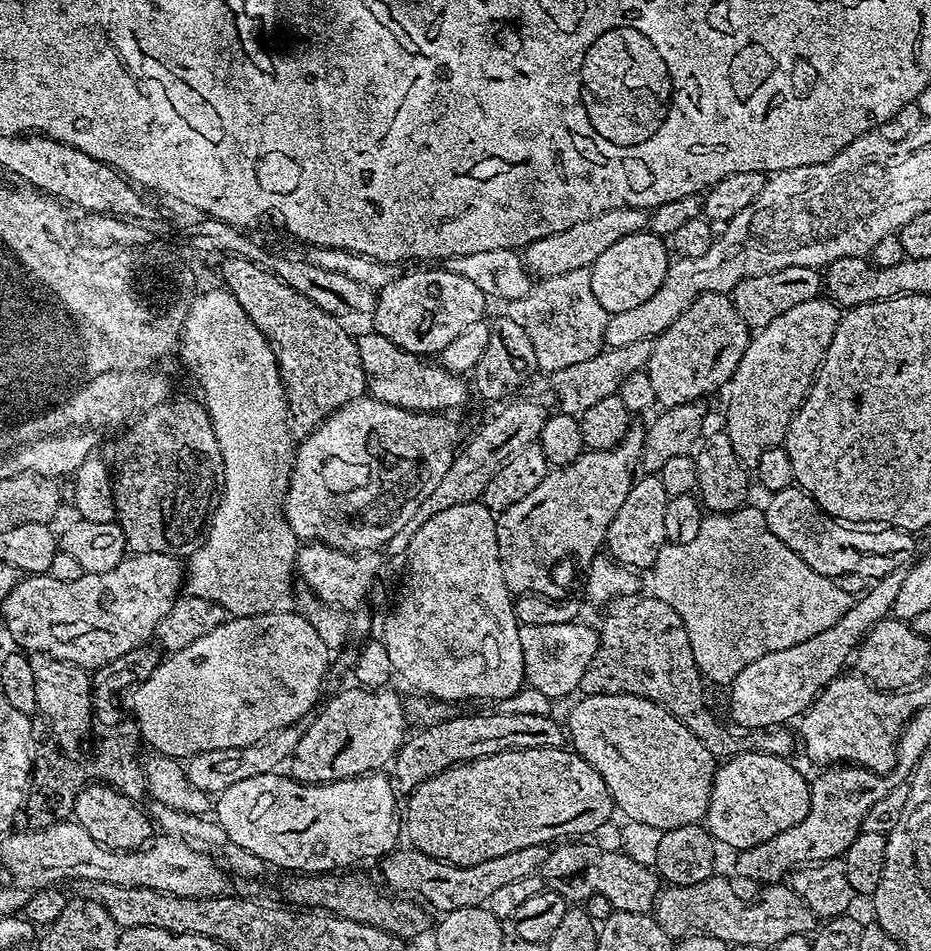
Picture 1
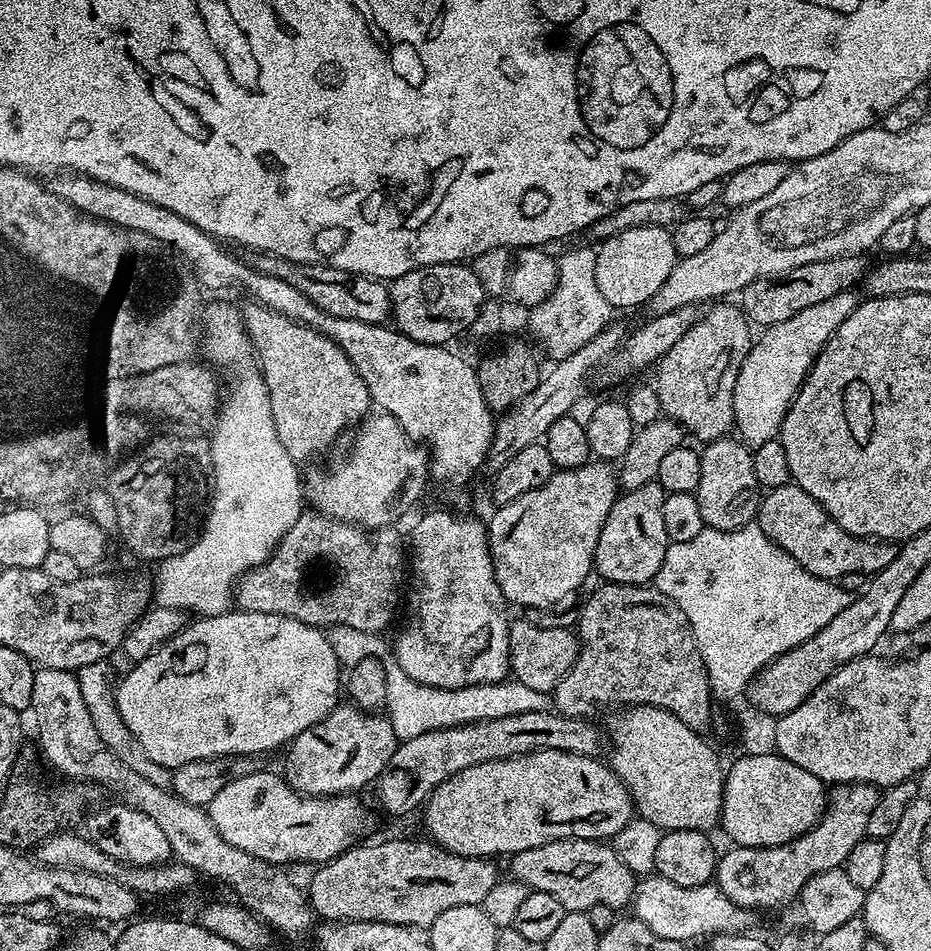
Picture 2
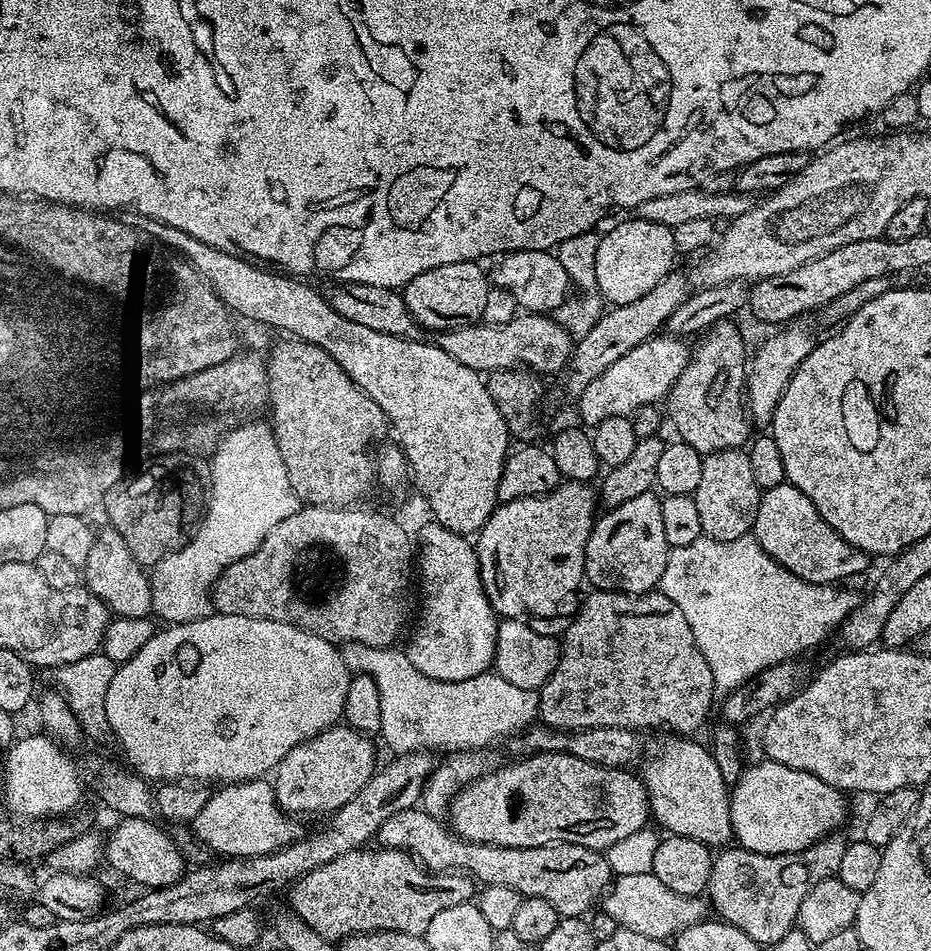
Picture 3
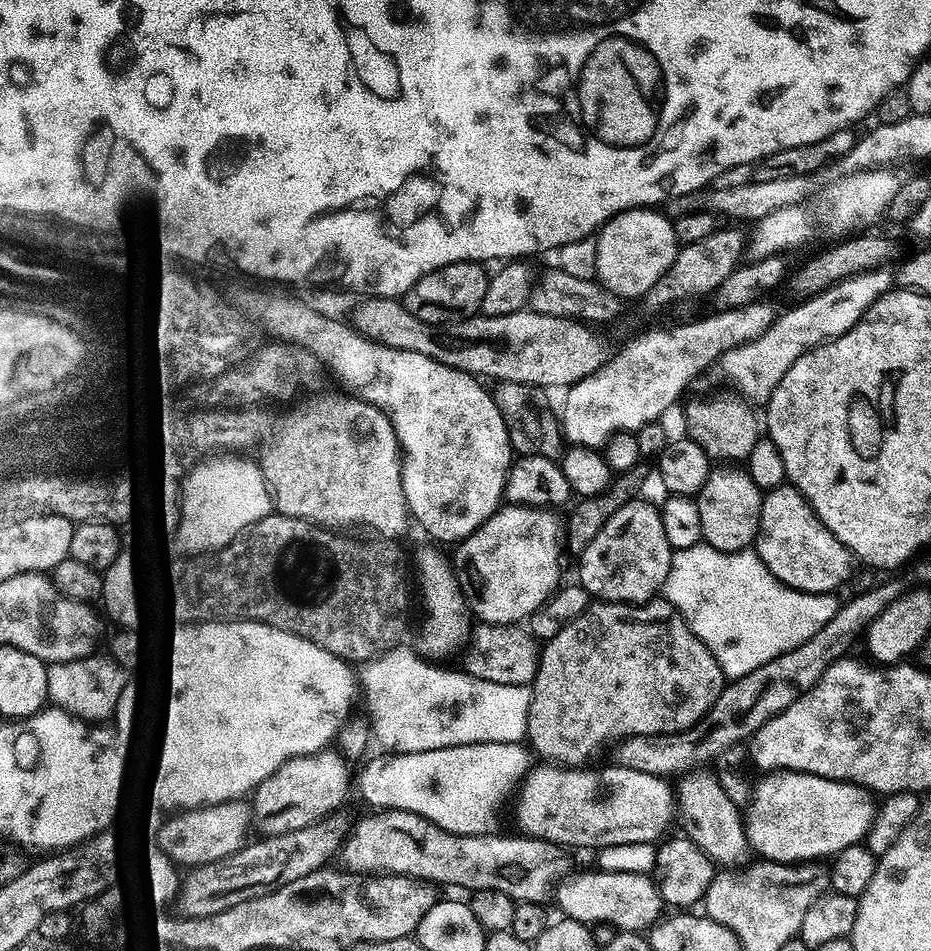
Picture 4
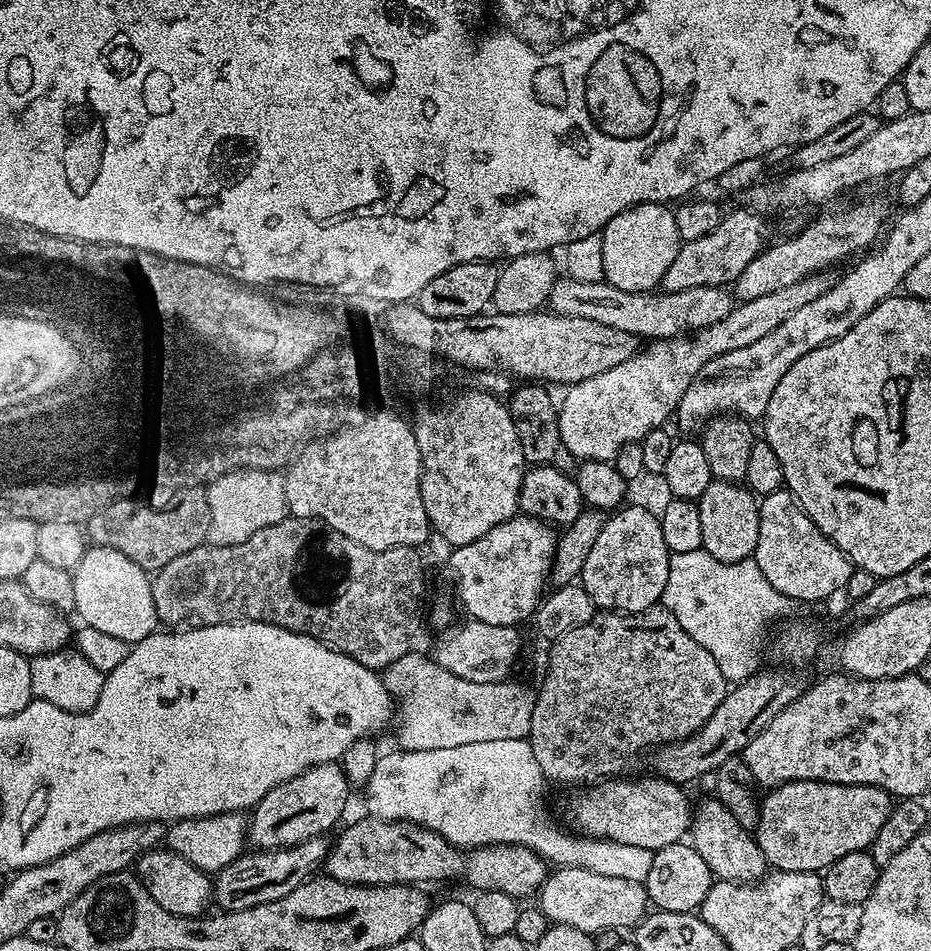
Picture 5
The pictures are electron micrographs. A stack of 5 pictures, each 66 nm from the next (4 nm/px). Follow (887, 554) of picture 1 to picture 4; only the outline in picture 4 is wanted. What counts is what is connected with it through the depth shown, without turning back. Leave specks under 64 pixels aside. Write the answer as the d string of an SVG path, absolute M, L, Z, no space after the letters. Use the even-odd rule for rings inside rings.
M787 482L781 484L779 488L767 489L763 493L763 498L754 550L762 558L766 570L770 570L770 574L774 574L774 578L778 578L786 586L803 592L835 593L836 588L842 587L843 589L854 573L852 551L842 542L838 542L838 538L834 538L830 530L826 530L826 526L810 506L808 499Z

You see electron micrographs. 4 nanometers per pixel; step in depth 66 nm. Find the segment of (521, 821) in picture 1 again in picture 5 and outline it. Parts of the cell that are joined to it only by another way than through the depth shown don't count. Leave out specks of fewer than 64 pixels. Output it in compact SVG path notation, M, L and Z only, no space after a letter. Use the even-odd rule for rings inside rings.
M609 778L579 789L580 792L568 804L567 823L579 835L593 840L613 840L626 846L638 846L652 853L671 844L681 843L689 835L692 827L693 805L688 805L688 796L683 787L663 778L652 780L624 780L628 778Z

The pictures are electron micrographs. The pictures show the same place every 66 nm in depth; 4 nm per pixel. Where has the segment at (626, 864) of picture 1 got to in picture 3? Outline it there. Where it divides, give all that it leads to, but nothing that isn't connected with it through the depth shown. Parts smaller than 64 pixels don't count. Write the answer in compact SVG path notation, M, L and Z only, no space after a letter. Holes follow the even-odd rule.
M420 806L398 810L398 814L386 818L386 822L382 822L380 827L378 840L385 848L397 848L410 853L429 872L459 872L471 876L473 881L481 885L510 886L510 890L518 890L521 898L525 896L546 898L546 902L554 906L554 910L561 918L580 918L591 913L594 908L592 903L595 900L597 903L603 897L614 879L612 867L603 851L577 844L547 844L537 848L507 848L493 844L475 844L457 836L451 827L446 826L443 819L430 815Z

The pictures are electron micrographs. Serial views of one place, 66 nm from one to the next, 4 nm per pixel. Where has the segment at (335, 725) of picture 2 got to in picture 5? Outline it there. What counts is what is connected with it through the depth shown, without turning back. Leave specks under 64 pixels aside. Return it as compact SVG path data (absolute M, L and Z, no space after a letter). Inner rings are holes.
M339 763L320 764L317 768L308 768L300 772L294 778L274 786L265 794L255 808L250 812L250 823L246 828L246 840L253 849L267 850L269 848L289 848L303 840L309 840L314 836L322 836L331 833L331 828L340 820L344 807L348 804L348 791L350 785L344 777L343 767Z

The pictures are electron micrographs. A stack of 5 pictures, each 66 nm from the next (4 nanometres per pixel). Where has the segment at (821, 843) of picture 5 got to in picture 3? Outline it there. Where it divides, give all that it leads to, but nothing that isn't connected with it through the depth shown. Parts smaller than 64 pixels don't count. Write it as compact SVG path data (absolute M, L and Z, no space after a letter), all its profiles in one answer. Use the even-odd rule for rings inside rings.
M767 758L761 761L761 764L749 763L730 788L730 822L732 835L739 847L754 854L790 854L806 850L811 844L817 844L825 836L831 836L839 829L836 827L848 816L848 804L844 801L847 800L845 793L822 782L822 778L809 772L794 770L790 766L782 766Z

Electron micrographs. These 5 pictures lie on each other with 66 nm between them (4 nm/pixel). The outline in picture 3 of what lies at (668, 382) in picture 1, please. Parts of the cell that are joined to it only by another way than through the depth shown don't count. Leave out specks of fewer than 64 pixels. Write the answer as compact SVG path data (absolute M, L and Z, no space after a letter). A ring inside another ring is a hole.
M731 319L719 320L699 337L700 345L691 349L688 365L678 374L666 397L666 416L676 427L683 443L694 446L702 454L743 449L749 443L746 411L746 356L744 336L732 325Z

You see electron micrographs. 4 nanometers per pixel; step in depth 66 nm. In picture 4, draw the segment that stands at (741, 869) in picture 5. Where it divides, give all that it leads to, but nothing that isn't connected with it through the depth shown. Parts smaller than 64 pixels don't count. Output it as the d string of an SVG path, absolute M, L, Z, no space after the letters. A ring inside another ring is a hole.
M693 770L683 773L674 784L674 808L678 813L678 824L682 827L683 835L687 836L698 845L704 853L709 856L717 865L736 866L745 859L744 852L749 851L748 839L744 833L744 818L741 805L730 800L730 796L722 790L716 774L712 770Z

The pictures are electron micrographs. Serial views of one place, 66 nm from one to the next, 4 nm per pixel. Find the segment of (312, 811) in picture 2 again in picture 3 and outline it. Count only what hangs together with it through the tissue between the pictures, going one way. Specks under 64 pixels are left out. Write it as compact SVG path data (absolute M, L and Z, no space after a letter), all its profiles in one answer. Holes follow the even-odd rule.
M257 778L255 780L241 780L239 782L228 782L211 793L197 814L196 819L191 821L191 829L197 841L200 840L212 852L221 852L219 855L224 858L239 858L242 856L261 856L277 852L279 848L286 847L293 840L301 835L302 829L295 824L293 817L280 807L276 801L276 789L267 779Z

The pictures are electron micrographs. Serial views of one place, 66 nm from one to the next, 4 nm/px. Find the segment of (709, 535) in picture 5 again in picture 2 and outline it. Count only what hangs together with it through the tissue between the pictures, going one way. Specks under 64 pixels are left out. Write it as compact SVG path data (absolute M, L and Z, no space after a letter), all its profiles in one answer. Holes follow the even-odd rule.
M731 435L718 440L709 440L699 449L701 473L698 474L698 486L694 493L698 502L698 511L706 528L729 532L749 523L754 508L748 503L752 495L758 492L754 478L754 462L749 447Z

